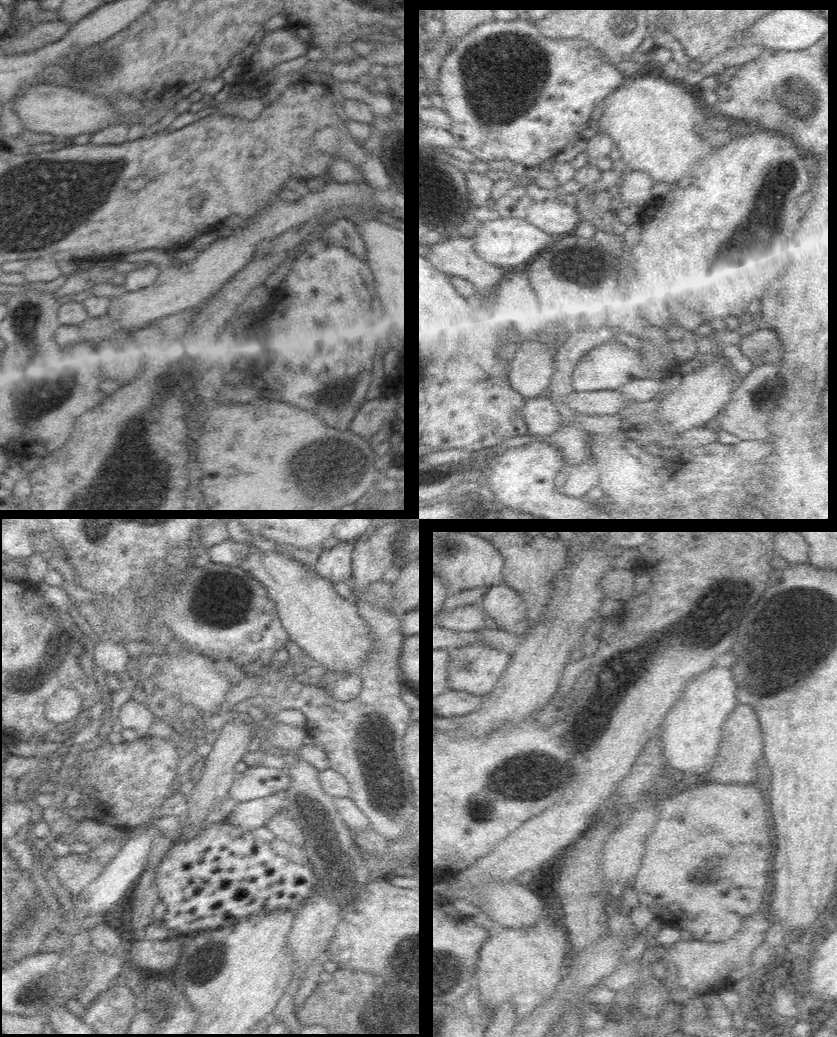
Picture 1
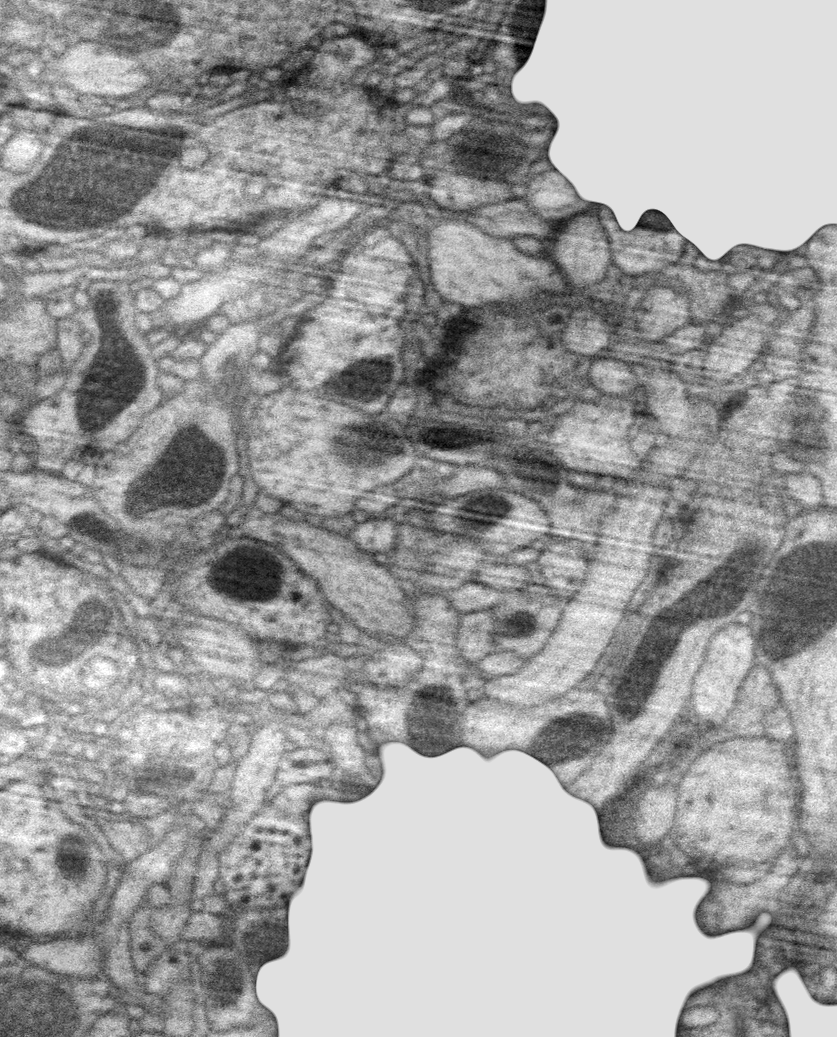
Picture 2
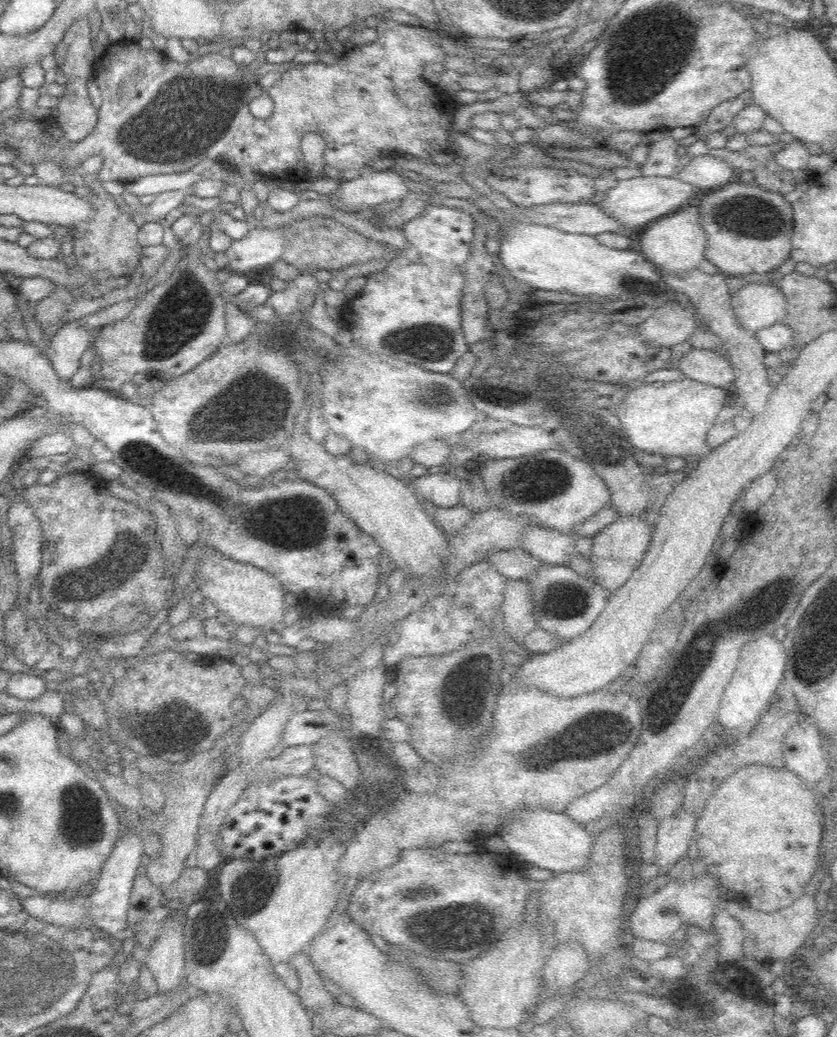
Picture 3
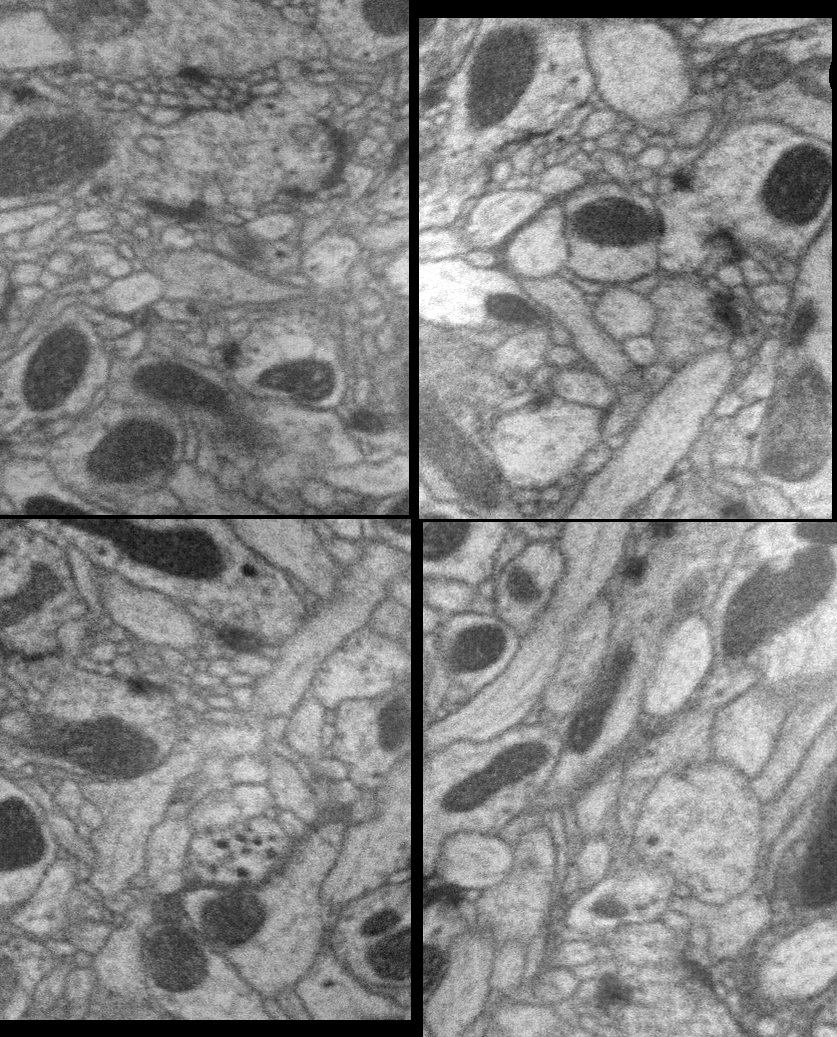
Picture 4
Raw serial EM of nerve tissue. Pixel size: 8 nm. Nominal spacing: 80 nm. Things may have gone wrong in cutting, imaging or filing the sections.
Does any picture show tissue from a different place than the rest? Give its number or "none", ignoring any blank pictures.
none

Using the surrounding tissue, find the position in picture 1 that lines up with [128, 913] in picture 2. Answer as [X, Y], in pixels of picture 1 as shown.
[65, 947]

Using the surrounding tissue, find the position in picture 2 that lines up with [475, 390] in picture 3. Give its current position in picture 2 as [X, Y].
[413, 430]

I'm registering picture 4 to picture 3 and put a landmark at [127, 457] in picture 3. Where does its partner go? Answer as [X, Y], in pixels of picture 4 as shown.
[27, 510]

